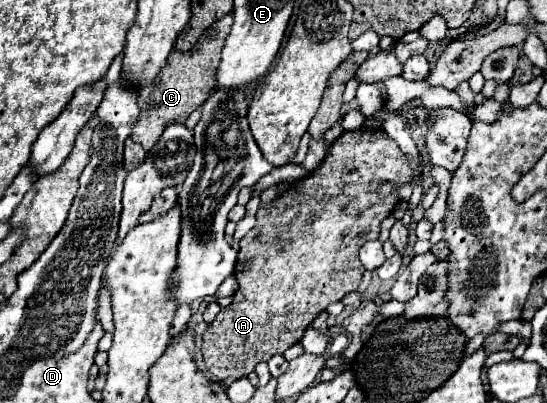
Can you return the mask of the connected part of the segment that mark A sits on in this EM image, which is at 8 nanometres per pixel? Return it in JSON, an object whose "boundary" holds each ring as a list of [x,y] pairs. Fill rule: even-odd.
{"boundary":[[[350,131],[342,133],[328,151],[324,163],[298,183],[292,183],[278,199],[268,207],[260,207],[256,225],[240,239],[238,261],[234,277],[238,289],[234,301],[220,309],[216,319],[208,325],[202,335],[202,357],[206,369],[222,381],[224,387],[236,379],[246,377],[262,361],[268,361],[276,353],[284,353],[288,347],[298,343],[308,325],[334,301],[340,301],[350,291],[356,291],[364,273],[364,265],[358,259],[360,245],[378,239],[380,223],[388,217],[398,197],[378,197],[378,185],[388,179],[392,183],[406,183],[412,179],[412,171],[406,163],[400,147],[382,131]]]}

